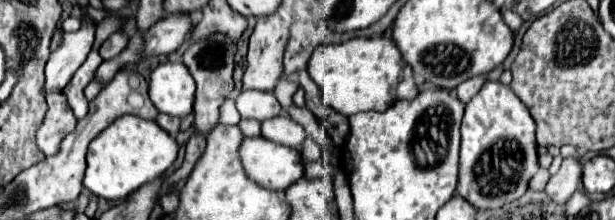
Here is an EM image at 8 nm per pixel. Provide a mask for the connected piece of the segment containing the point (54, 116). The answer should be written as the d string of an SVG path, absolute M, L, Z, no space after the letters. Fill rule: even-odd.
M56 94L48 102L48 112L44 116L44 122L36 130L36 146L46 154L52 156L58 152L60 140L74 130L76 116L72 114L72 108L66 102L64 94Z

